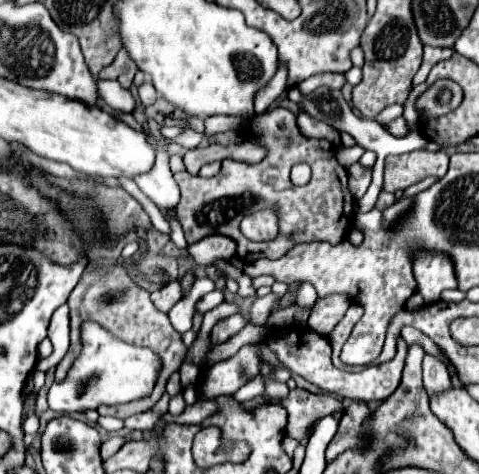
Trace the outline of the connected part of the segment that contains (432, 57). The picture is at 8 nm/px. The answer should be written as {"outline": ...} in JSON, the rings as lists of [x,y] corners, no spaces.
{"outline":[[[424,47],[424,61],[422,61],[422,67],[418,69],[418,73],[414,75],[414,85],[420,85],[426,81],[430,69],[442,61],[442,59],[448,59],[452,57],[452,49],[436,49],[436,47]]]}

